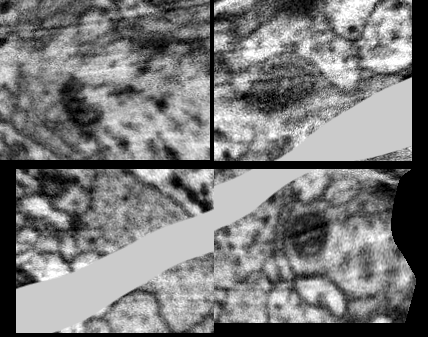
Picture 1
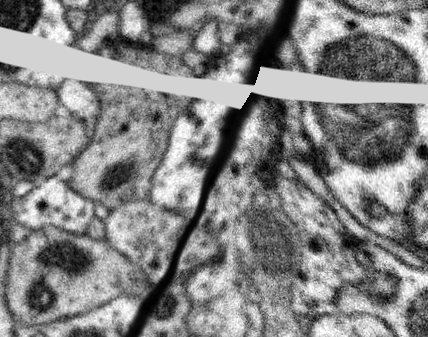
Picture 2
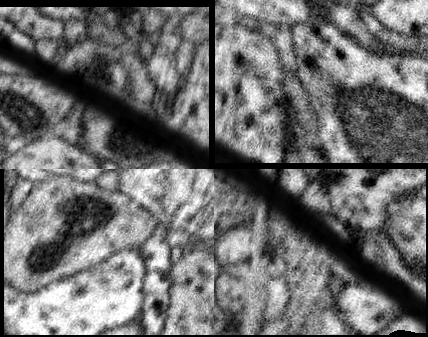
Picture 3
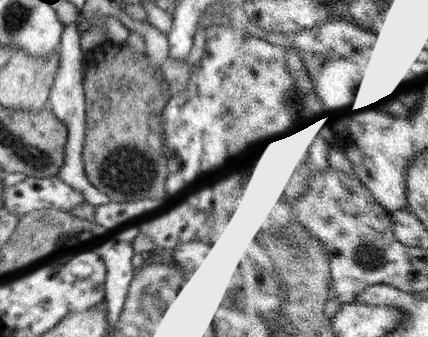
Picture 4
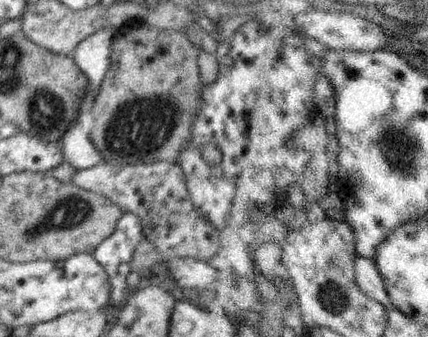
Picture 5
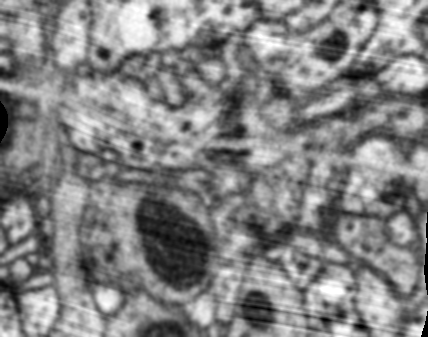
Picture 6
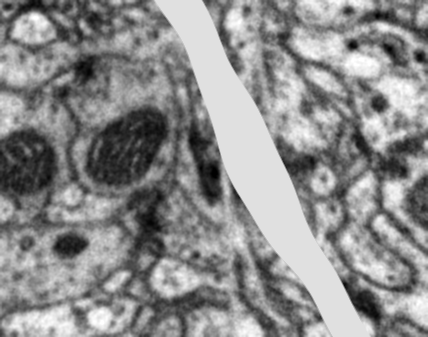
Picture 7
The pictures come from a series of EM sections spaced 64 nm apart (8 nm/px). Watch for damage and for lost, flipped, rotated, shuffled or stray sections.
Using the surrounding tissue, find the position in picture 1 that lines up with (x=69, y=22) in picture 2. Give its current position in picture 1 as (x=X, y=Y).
(x=46, y=249)

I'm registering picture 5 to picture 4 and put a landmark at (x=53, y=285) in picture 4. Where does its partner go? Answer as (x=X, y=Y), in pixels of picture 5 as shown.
(x=50, y=282)

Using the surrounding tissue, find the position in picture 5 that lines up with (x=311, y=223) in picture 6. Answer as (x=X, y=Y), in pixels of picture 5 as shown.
(x=159, y=265)

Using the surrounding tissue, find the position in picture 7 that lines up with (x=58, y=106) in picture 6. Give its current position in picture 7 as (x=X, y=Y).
(x=246, y=1)

